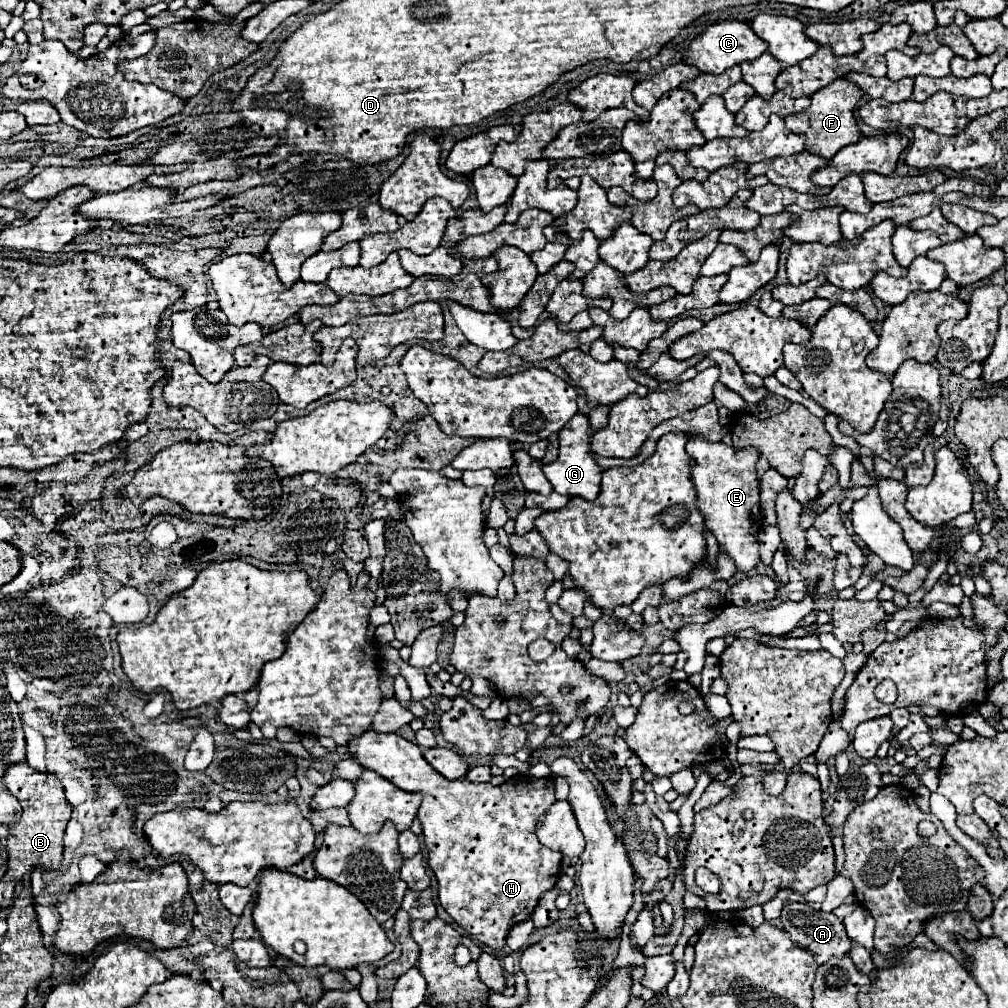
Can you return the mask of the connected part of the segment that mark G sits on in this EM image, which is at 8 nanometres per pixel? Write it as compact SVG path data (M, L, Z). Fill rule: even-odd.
M575 415L569 425L559 433L559 457L557 461L543 465L543 473L553 485L553 489L561 495L569 497L581 497L585 501L595 501L599 495L601 485L601 467L595 463L591 451L589 451L589 421L585 415Z

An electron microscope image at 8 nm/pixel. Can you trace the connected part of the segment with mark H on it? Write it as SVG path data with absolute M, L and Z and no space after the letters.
M367 731L349 743L349 751L365 769L379 773L405 791L421 793L423 799L417 817L421 821L425 847L429 849L427 863L439 883L439 903L479 943L501 951L505 947L509 929L521 921L527 921L541 895L557 883L561 853L543 847L535 837L537 819L547 811L551 803L557 801L553 779L517 775L501 787L493 787L491 783L471 783L467 779L449 781L443 775L437 775L437 771L433 771L433 767L425 763L419 745L405 741L397 733Z

